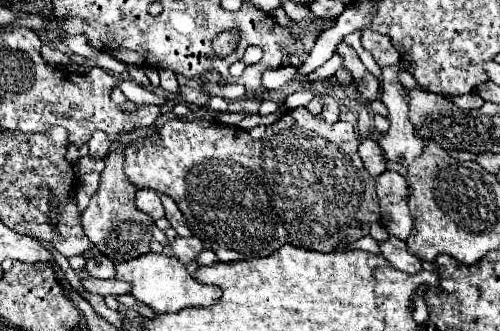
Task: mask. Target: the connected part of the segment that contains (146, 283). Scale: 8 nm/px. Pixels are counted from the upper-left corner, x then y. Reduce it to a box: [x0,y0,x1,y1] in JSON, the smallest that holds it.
[117,252,221,314]

